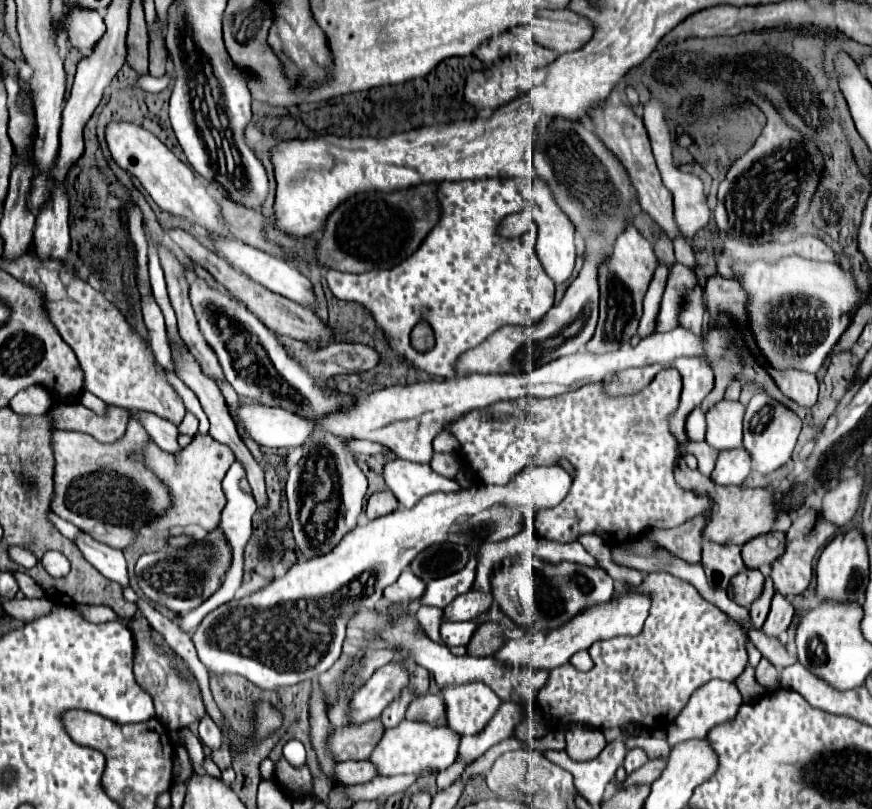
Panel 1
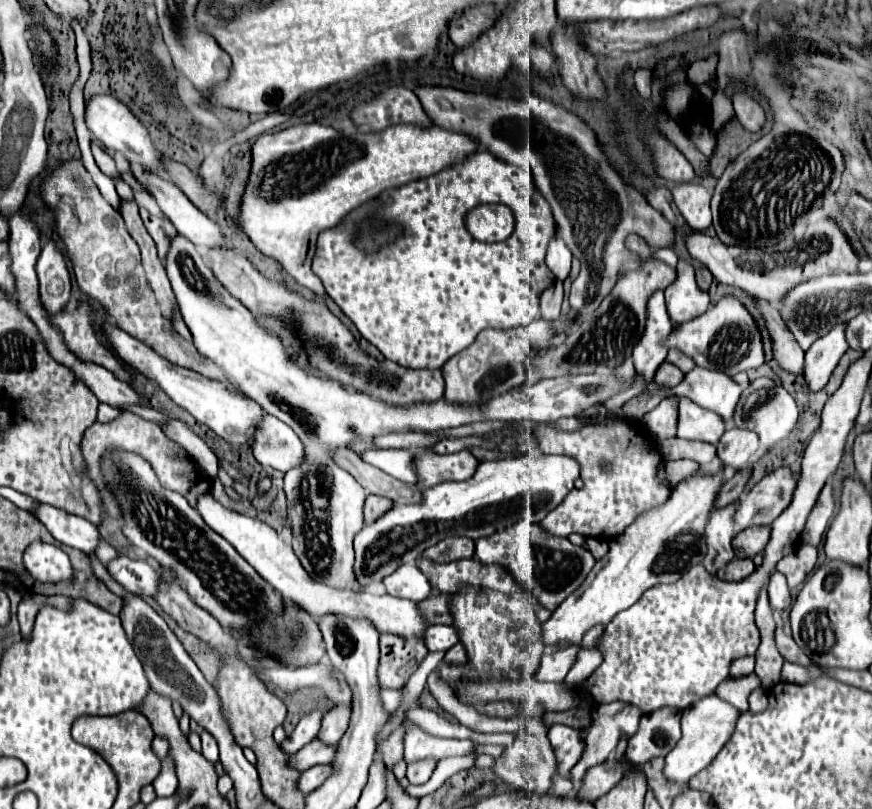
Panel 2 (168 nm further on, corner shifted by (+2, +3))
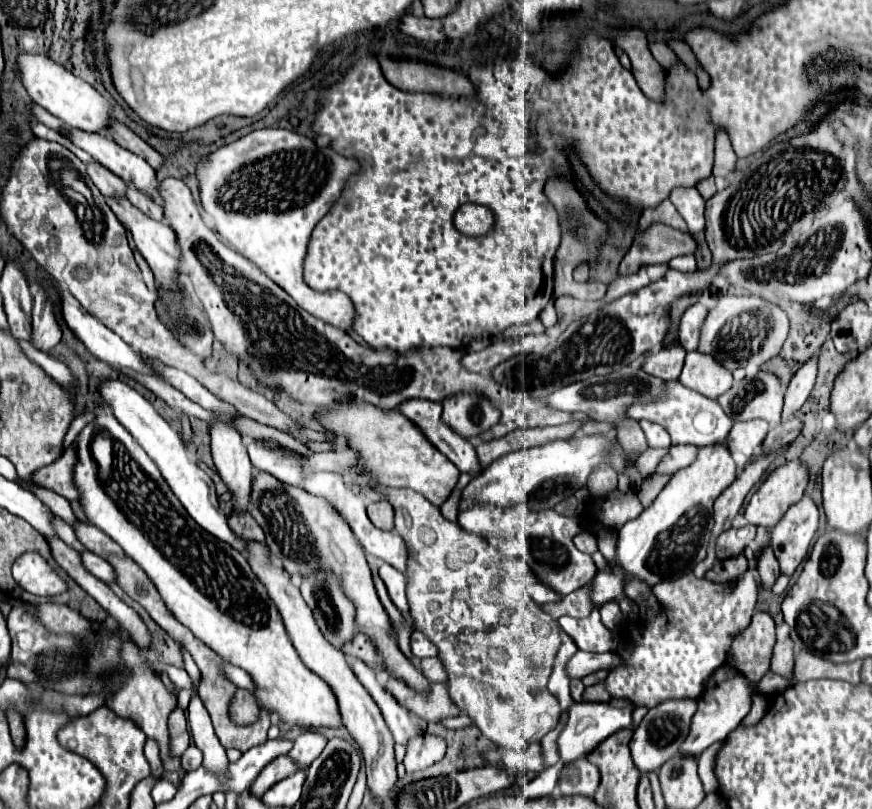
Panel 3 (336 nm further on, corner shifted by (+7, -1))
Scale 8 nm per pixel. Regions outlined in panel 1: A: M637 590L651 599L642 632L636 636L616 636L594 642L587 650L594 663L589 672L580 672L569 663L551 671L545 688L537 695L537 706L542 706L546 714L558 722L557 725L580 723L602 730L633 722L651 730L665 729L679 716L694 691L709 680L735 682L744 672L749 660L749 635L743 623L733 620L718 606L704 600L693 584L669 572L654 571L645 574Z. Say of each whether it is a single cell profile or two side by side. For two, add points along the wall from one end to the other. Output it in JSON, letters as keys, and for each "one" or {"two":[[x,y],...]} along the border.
{"A":"one"}

